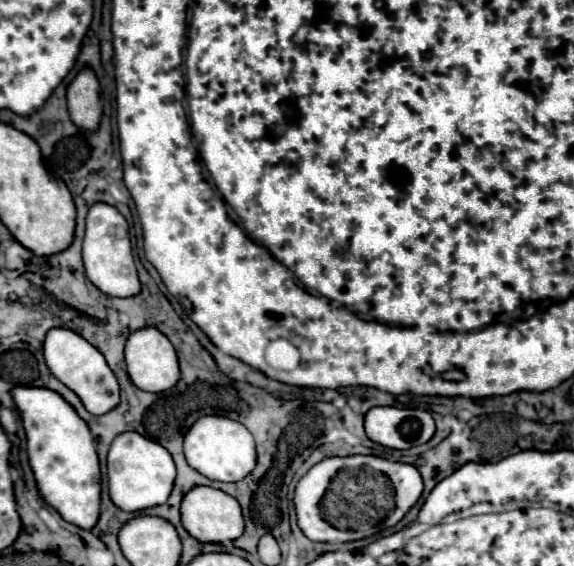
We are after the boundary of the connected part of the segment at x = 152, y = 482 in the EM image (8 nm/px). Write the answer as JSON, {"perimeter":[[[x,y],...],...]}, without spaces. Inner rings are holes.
{"perimeter":[[[123,432],[111,444],[107,456],[107,476],[113,504],[123,508],[123,512],[139,512],[167,502],[175,482],[175,462],[155,440],[143,438],[137,432]]]}

